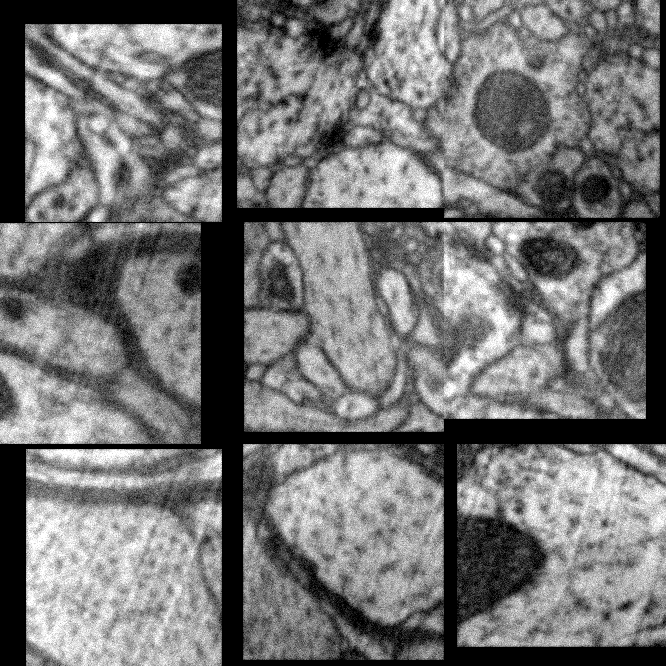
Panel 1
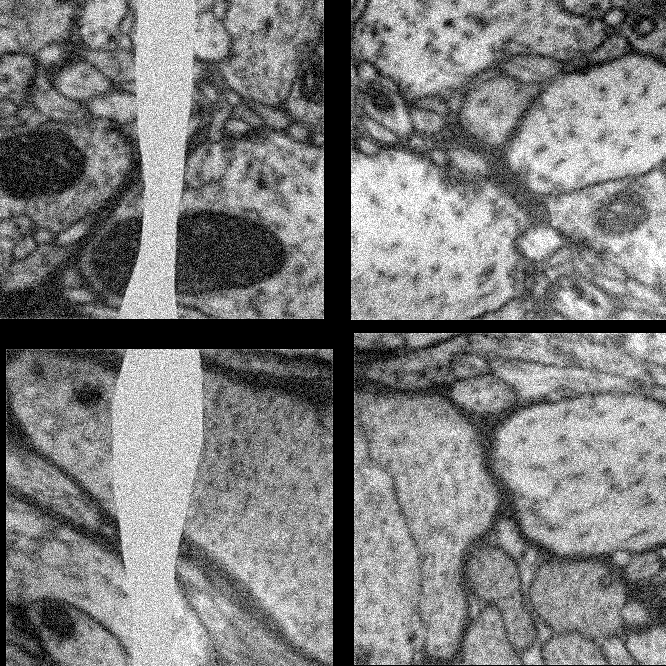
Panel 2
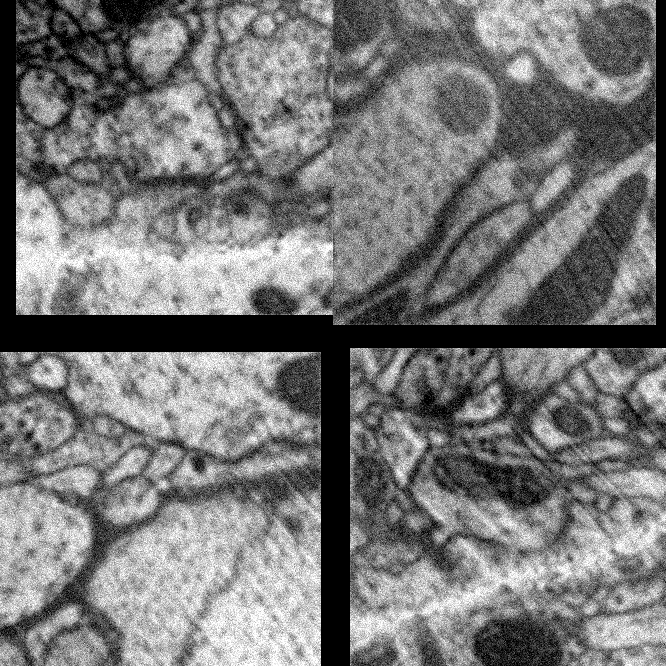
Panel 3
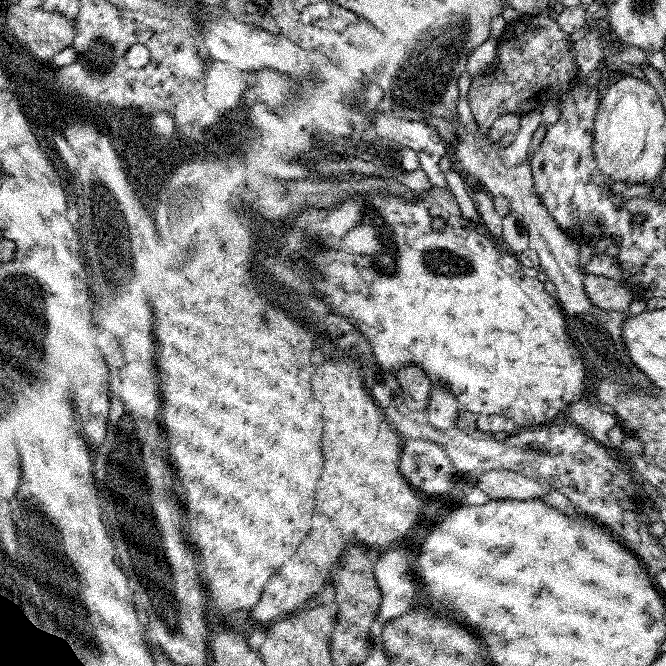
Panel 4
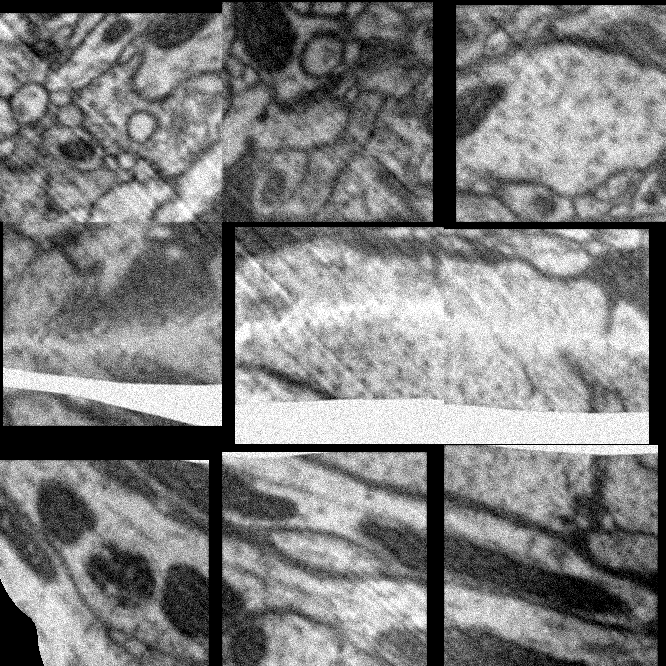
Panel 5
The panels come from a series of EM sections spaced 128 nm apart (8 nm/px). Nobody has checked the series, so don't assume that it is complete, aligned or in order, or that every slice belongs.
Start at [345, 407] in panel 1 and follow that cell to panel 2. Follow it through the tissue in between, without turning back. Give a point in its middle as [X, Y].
[78, 81]

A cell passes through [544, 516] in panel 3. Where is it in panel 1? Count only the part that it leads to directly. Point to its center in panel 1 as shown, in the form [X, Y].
[261, 336]

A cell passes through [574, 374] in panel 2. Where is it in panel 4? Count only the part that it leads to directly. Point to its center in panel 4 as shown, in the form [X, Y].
[442, 411]

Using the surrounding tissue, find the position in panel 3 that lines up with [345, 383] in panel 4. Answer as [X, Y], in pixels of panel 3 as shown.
[242, 485]

